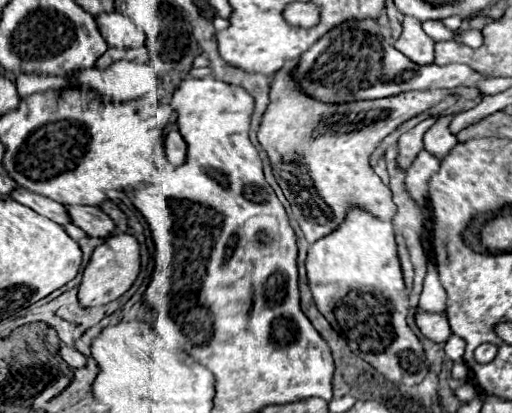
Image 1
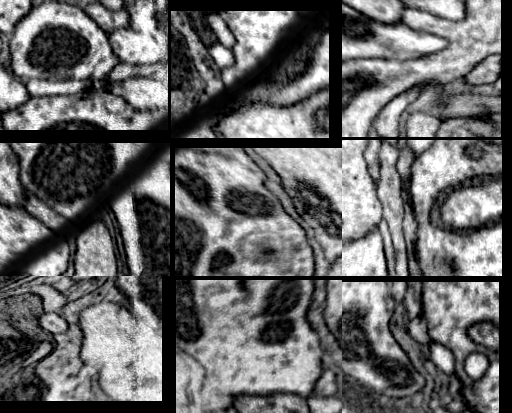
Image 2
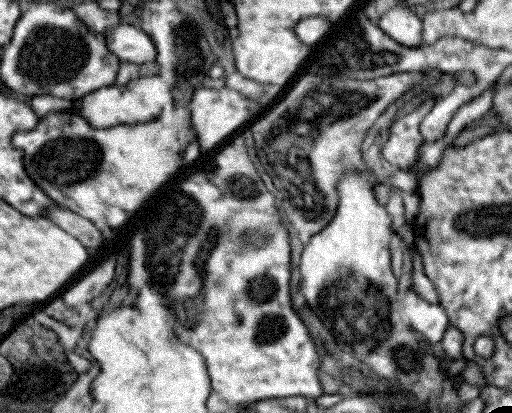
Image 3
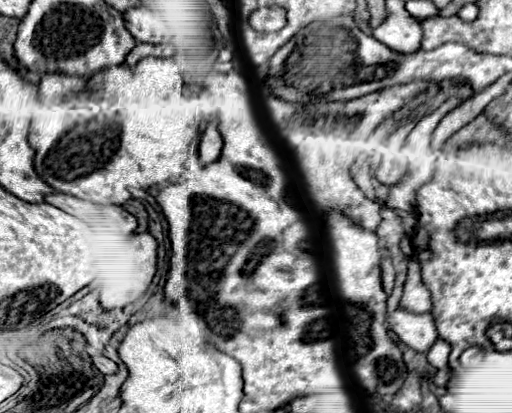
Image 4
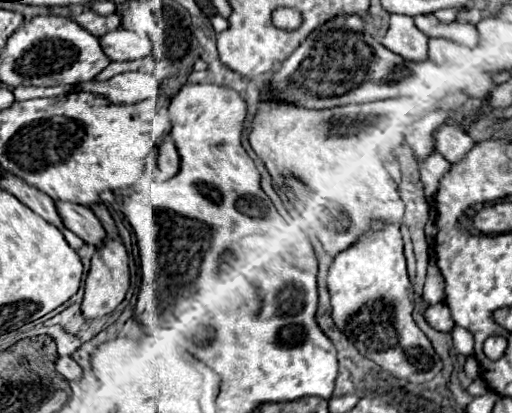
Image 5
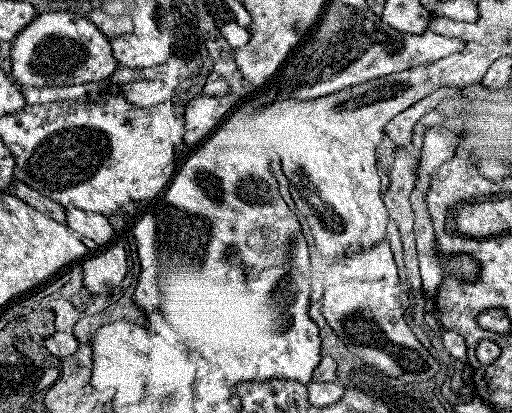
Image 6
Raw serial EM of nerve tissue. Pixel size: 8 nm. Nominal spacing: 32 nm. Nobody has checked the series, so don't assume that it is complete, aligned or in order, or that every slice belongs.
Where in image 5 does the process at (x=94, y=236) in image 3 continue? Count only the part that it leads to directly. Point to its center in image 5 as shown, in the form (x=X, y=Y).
(x=35, y=200)

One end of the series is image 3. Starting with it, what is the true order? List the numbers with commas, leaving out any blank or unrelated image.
3, 4, 1, 5, 2, 6

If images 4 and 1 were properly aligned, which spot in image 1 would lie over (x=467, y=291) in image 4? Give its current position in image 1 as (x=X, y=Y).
(x=479, y=296)

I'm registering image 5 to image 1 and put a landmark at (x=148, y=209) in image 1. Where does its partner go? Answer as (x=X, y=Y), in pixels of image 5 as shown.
(x=136, y=217)

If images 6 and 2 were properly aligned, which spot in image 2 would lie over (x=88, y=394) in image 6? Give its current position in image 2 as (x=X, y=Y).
(x=78, y=366)

